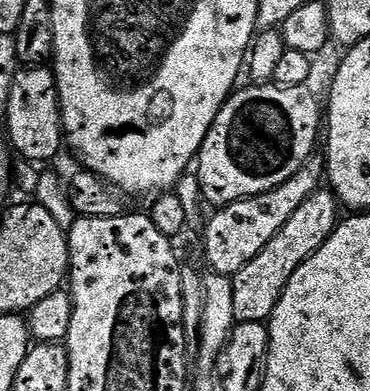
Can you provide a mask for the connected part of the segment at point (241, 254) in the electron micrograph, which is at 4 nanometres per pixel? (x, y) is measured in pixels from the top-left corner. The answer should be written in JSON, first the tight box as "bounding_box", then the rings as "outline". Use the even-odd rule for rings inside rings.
{"bounding_box":[204,156,326,276],"outline":[[[313,156],[306,160],[306,164],[286,184],[278,184],[270,192],[262,192],[253,198],[243,198],[232,202],[229,206],[221,206],[208,222],[204,230],[204,258],[208,261],[208,270],[213,274],[231,276],[242,272],[278,232],[282,232],[282,224],[302,208],[302,204],[314,191],[321,189],[322,179],[326,174],[326,162],[323,157]]]}

